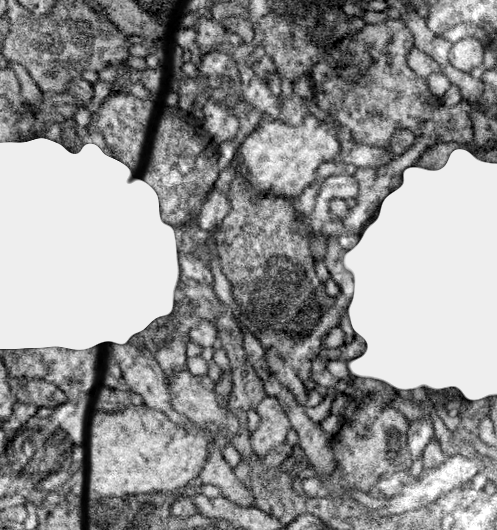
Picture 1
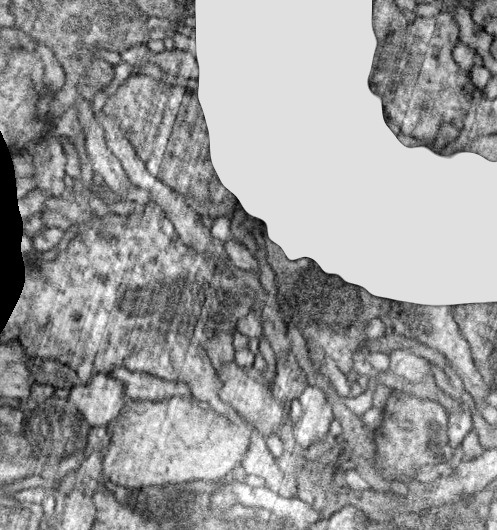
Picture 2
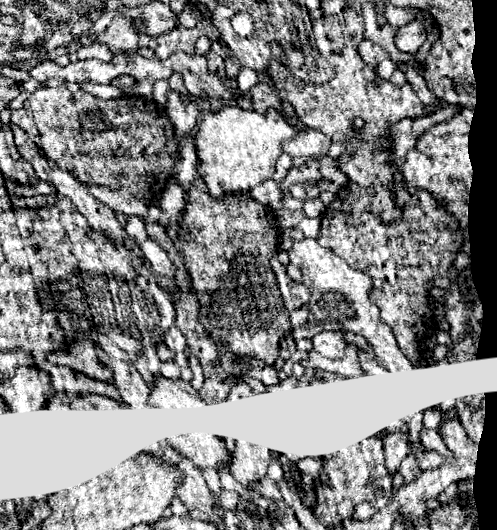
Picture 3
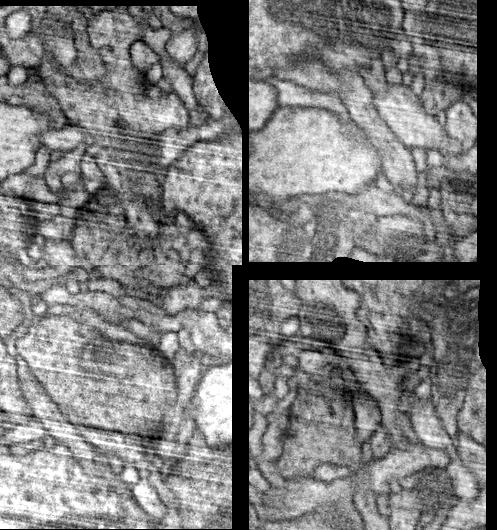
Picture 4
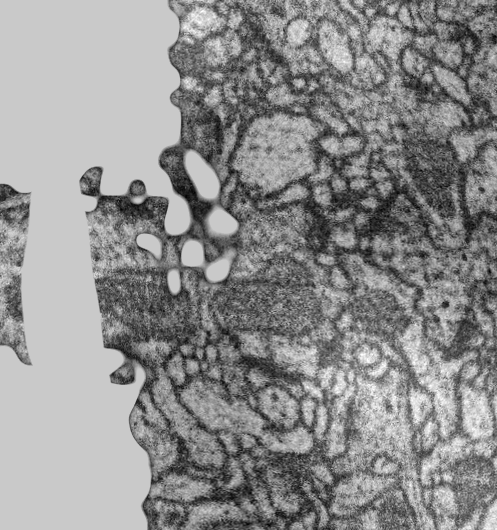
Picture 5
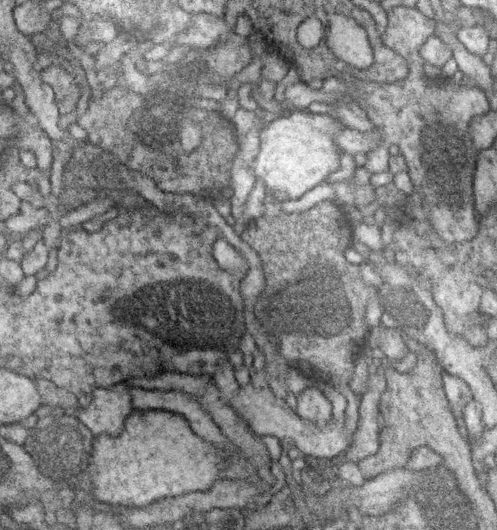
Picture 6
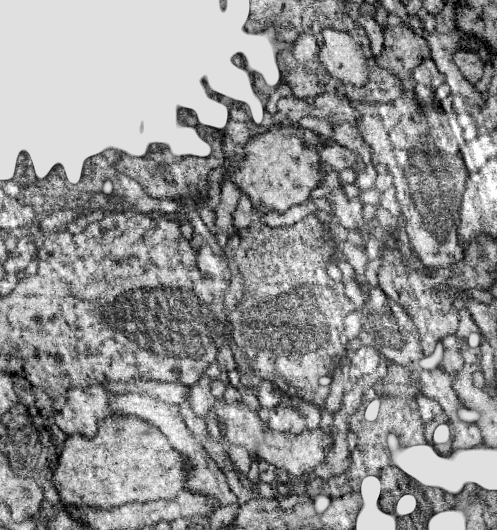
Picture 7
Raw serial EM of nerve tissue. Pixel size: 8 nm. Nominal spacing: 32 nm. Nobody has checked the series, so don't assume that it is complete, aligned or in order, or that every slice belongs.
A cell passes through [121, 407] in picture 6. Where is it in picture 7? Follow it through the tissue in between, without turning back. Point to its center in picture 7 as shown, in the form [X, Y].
[86, 409]

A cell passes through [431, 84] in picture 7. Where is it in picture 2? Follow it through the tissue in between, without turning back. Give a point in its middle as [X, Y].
[467, 58]

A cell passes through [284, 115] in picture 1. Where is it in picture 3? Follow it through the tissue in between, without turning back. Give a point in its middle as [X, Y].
[265, 95]

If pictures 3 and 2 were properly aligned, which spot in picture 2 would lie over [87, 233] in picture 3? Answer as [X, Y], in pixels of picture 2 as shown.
[172, 239]

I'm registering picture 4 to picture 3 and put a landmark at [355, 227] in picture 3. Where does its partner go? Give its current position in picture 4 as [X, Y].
[109, 232]

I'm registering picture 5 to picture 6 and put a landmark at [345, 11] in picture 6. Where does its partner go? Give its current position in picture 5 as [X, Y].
[332, 15]

